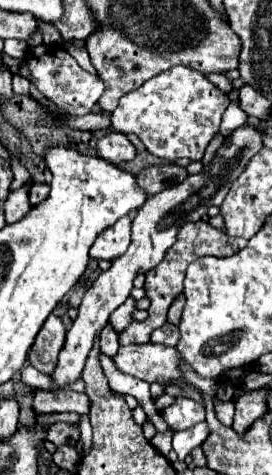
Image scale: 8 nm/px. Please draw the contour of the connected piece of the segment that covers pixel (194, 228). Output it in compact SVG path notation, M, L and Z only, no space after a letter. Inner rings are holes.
M199 220L199 222L187 222L183 224L183 228L179 230L177 234L177 242L175 246L171 246L163 258L161 264L157 264L153 270L147 272L147 280L145 280L145 290L147 290L147 298L151 300L151 306L149 306L149 318L145 322L133 322L129 324L121 334L119 334L119 344L121 346L127 346L127 344L143 344L143 342L149 342L149 334L163 326L165 324L165 316L167 316L167 310L171 306L171 302L183 292L183 278L185 278L185 268L201 258L201 256L231 256L239 252L239 248L235 248L233 242L229 242L227 234L223 230L217 230L213 228L209 222L205 220Z

